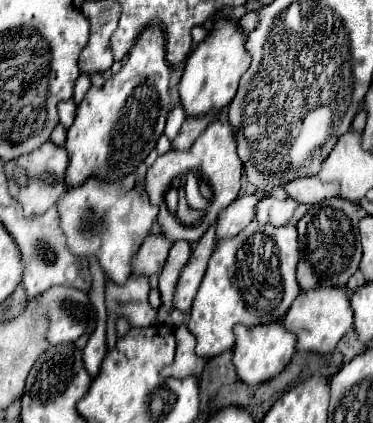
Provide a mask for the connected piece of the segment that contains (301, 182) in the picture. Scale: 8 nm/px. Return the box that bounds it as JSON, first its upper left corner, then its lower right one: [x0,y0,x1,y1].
[284,177,340,203]

